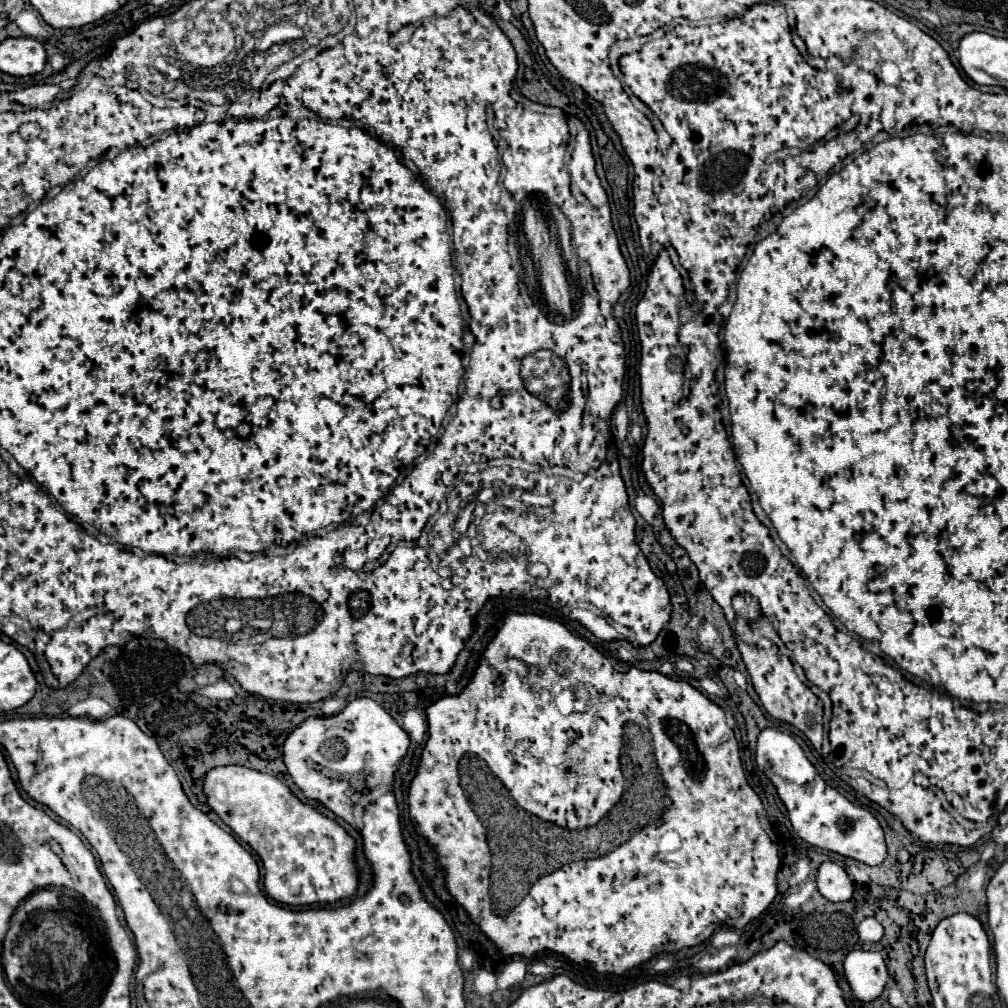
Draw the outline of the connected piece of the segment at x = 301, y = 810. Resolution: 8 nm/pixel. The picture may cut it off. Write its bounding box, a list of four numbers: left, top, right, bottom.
[203,766,359,906]

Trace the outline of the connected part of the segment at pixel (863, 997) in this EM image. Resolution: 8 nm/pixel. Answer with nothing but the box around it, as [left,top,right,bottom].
[843,950,889,1002]

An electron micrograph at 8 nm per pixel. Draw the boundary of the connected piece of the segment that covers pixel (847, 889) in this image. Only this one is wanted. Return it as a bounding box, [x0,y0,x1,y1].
[817,862,853,902]

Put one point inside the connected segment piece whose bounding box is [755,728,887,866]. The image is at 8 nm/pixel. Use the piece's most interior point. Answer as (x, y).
(819, 814)

